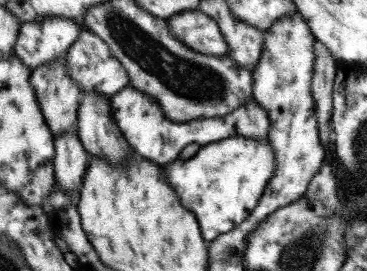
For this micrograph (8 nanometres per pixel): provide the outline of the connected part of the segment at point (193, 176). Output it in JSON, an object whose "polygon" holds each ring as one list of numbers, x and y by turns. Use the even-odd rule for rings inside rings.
{"polygon":[[231,137,219,140,207,146,201,146,189,160,173,160,165,166,165,178,169,186,181,200,181,206,194,214,199,225,201,238,212,241,224,232,233,230,241,221,245,220,250,211,255,208,266,184,269,182,275,168,275,156,266,139,249,139,244,137]]}

